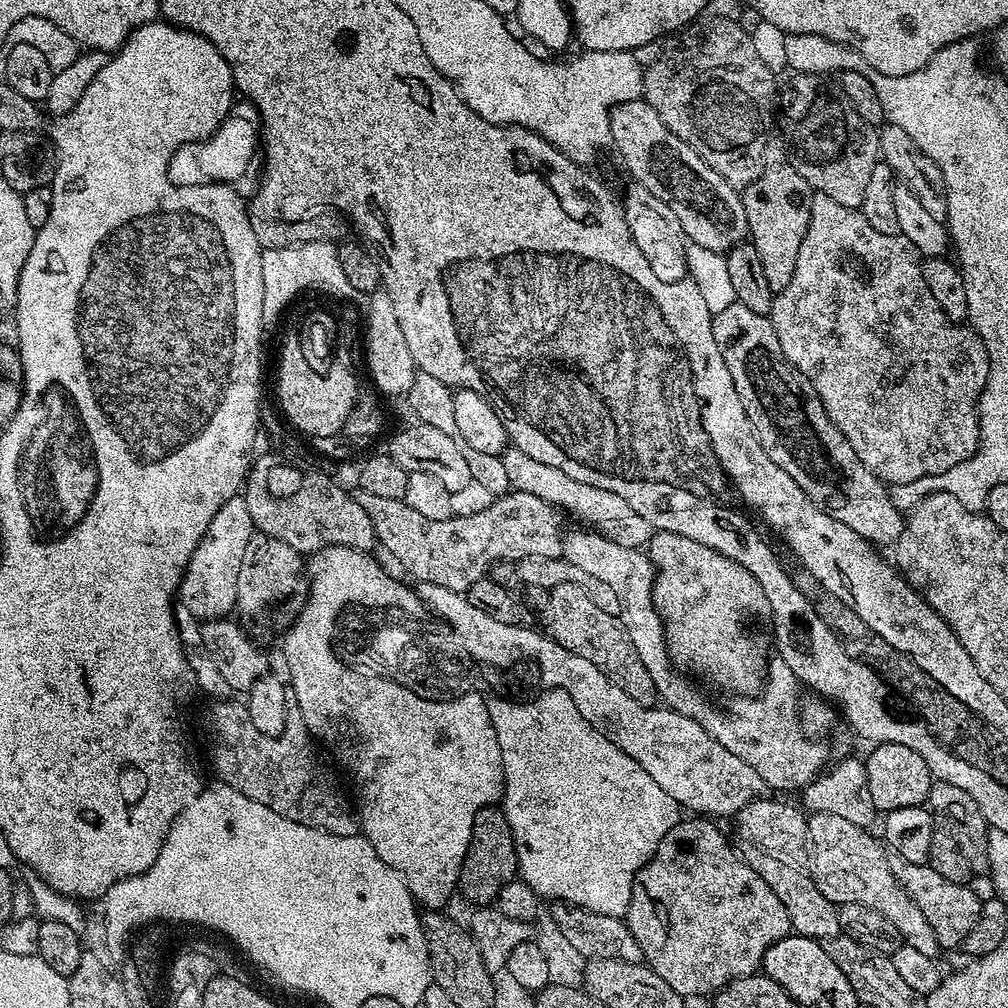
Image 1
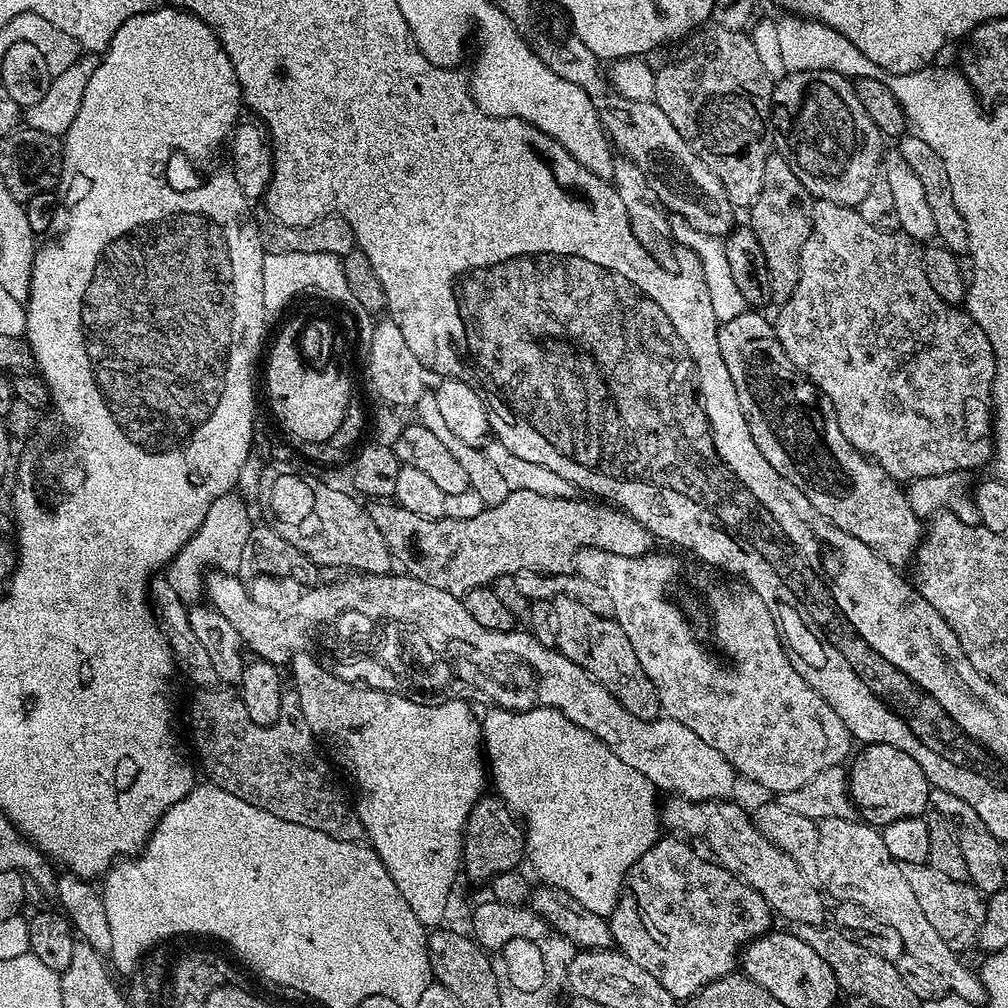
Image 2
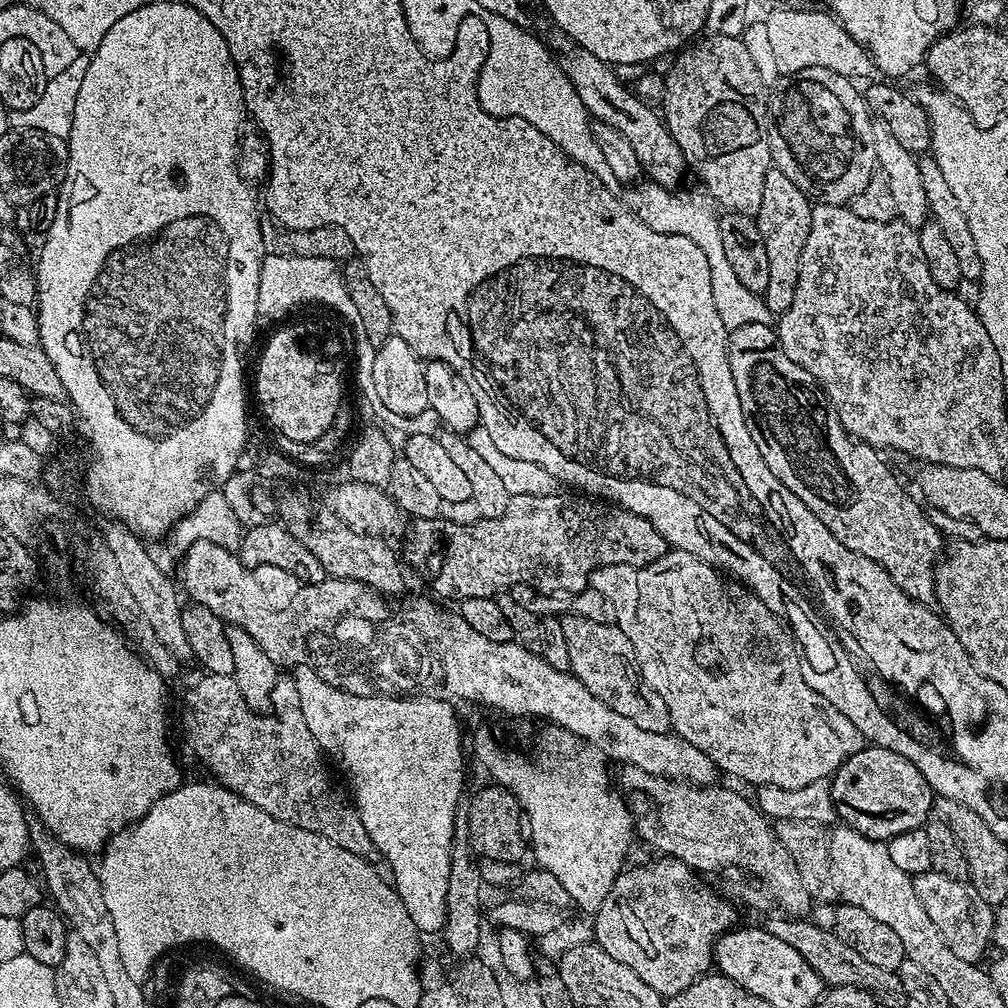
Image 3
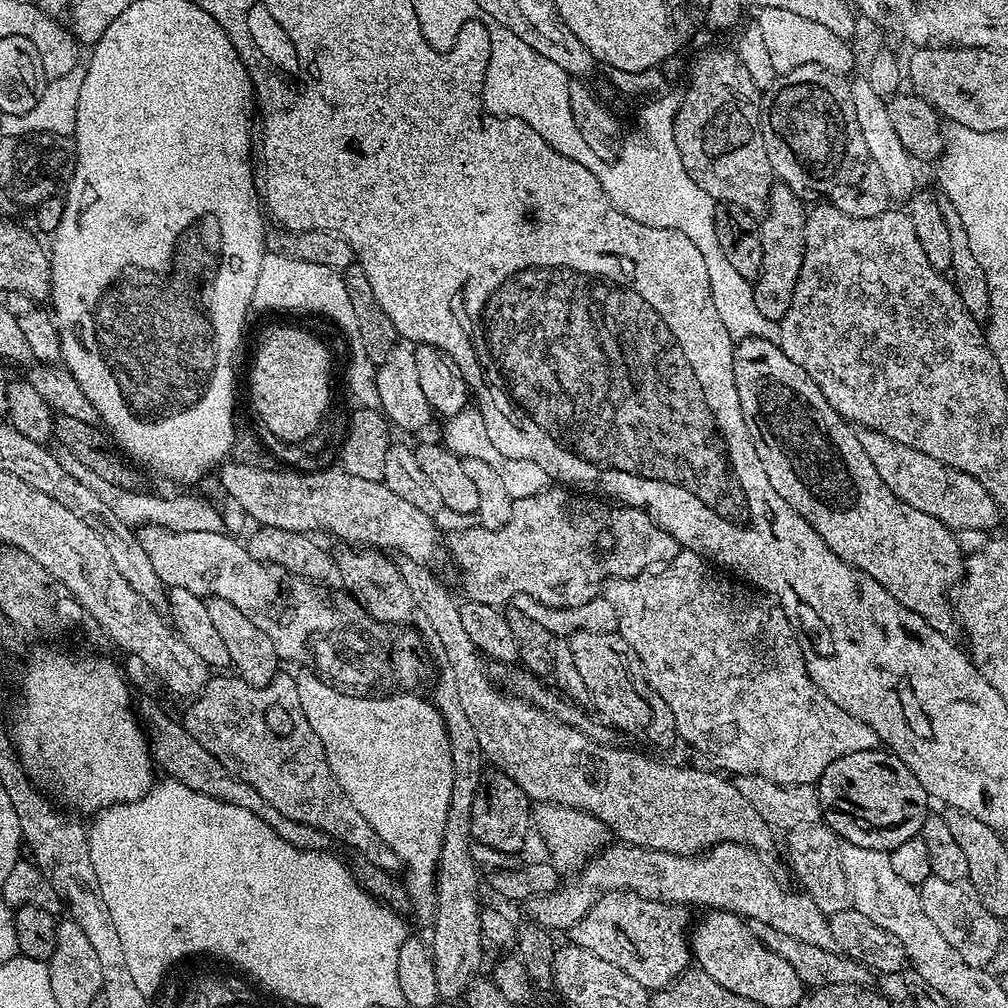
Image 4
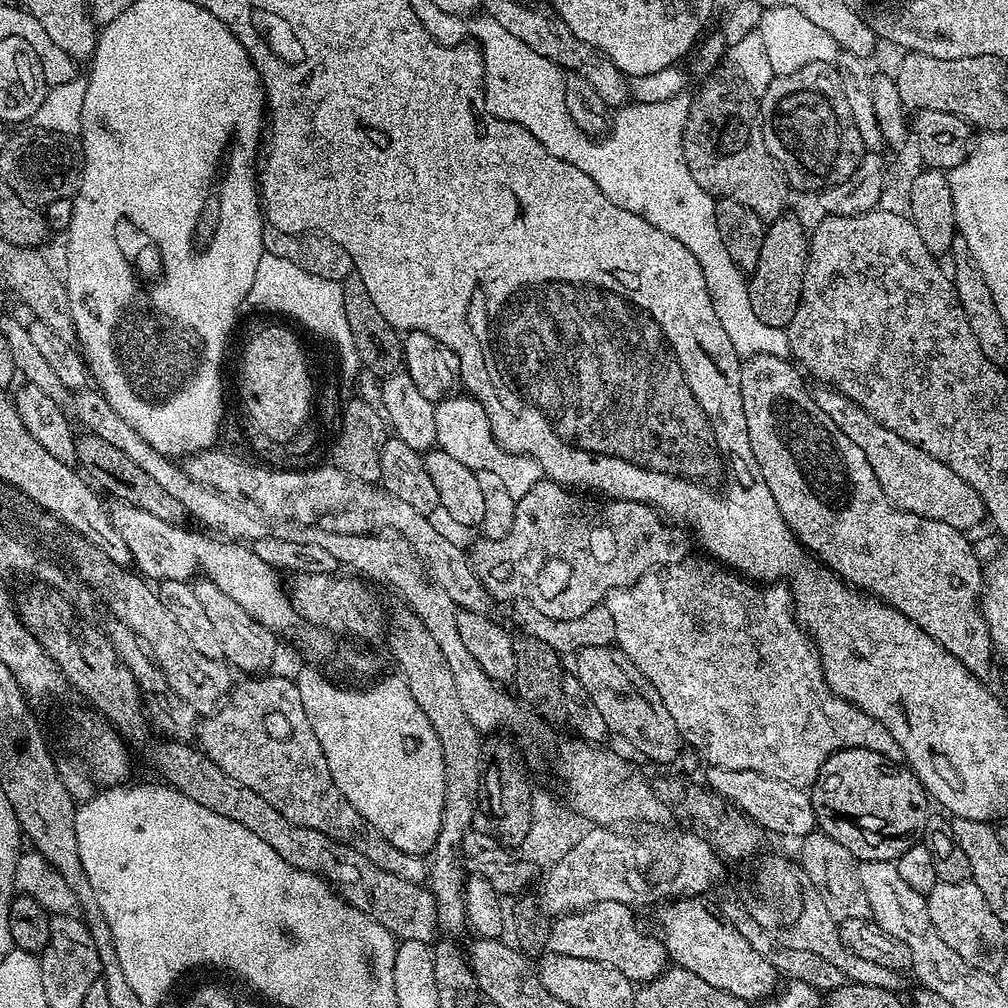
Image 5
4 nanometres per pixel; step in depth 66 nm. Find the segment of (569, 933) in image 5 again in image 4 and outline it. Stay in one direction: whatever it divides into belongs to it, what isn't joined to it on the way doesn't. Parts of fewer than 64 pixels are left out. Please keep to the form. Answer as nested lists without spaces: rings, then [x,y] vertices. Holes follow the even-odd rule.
[[[606,892],[570,930],[571,943],[606,958],[618,970],[630,974],[643,988],[659,990],[682,975],[690,964],[687,907],[645,900],[636,892]]]

